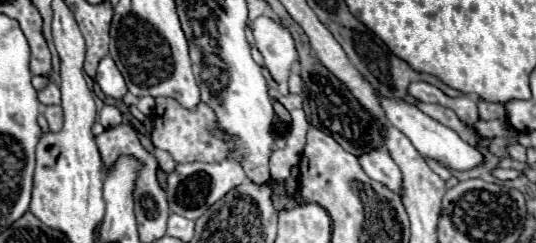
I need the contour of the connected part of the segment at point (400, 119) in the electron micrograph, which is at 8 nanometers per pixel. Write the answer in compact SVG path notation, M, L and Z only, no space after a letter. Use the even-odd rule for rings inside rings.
M381 98L381 106L383 106L385 114L387 114L387 120L413 142L413 146L417 148L417 152L421 156L431 158L431 160L439 162L441 166L457 170L457 172L473 170L473 168L477 168L477 166L481 166L485 162L485 158L483 158L483 154L479 152L477 146L471 146L455 130L451 130L451 128L439 124L437 120L429 118L427 114L423 114L417 106L411 106L411 104L401 102L401 100L389 100L389 98Z

